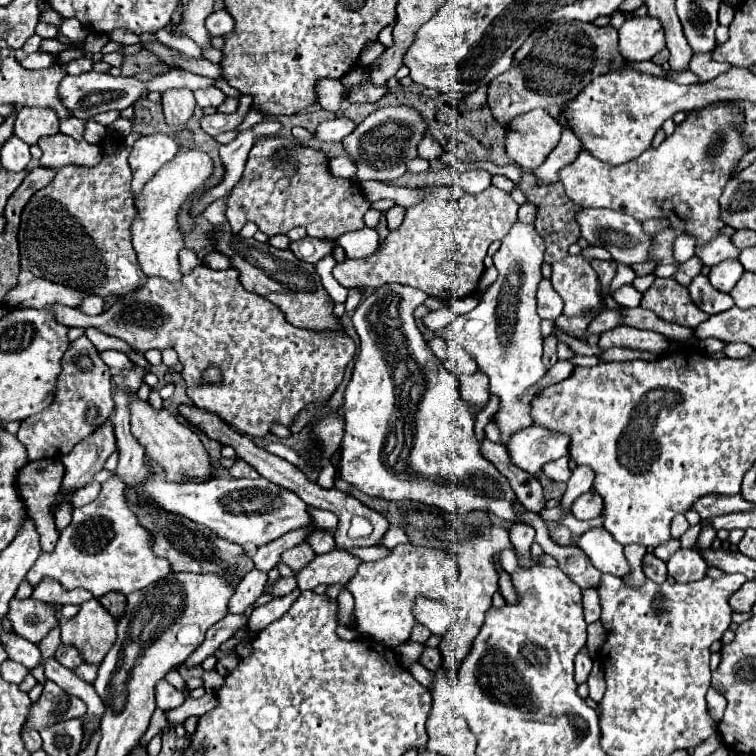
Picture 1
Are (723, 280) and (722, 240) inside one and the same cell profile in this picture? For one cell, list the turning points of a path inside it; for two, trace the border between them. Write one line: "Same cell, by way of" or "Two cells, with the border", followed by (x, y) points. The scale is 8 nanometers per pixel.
Two cells, with the border (711, 267), (714, 267), (715, 265), (722, 263), (723, 261), (728, 261), (729, 259), (738, 259)

